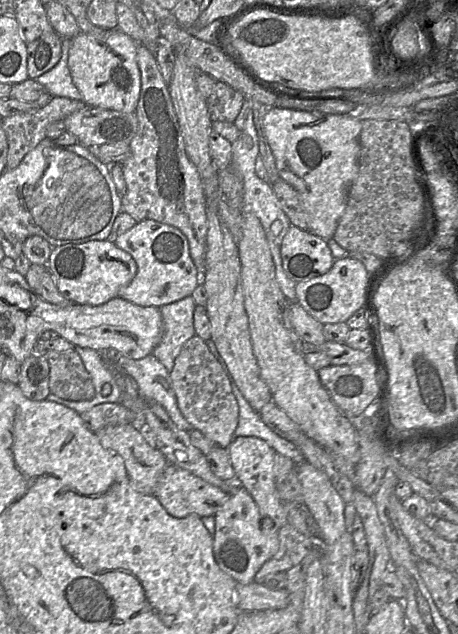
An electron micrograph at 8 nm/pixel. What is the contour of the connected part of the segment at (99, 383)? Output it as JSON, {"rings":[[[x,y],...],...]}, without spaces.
{"rings":[[[75,347],[74,349],[81,357],[92,379],[95,388],[94,397],[91,400],[76,402],[59,398],[50,393],[46,399],[66,406],[78,414],[82,414],[99,404],[119,403],[123,391],[120,390],[114,380],[115,366],[111,368],[110,363],[102,358],[101,352],[81,347]]]}

